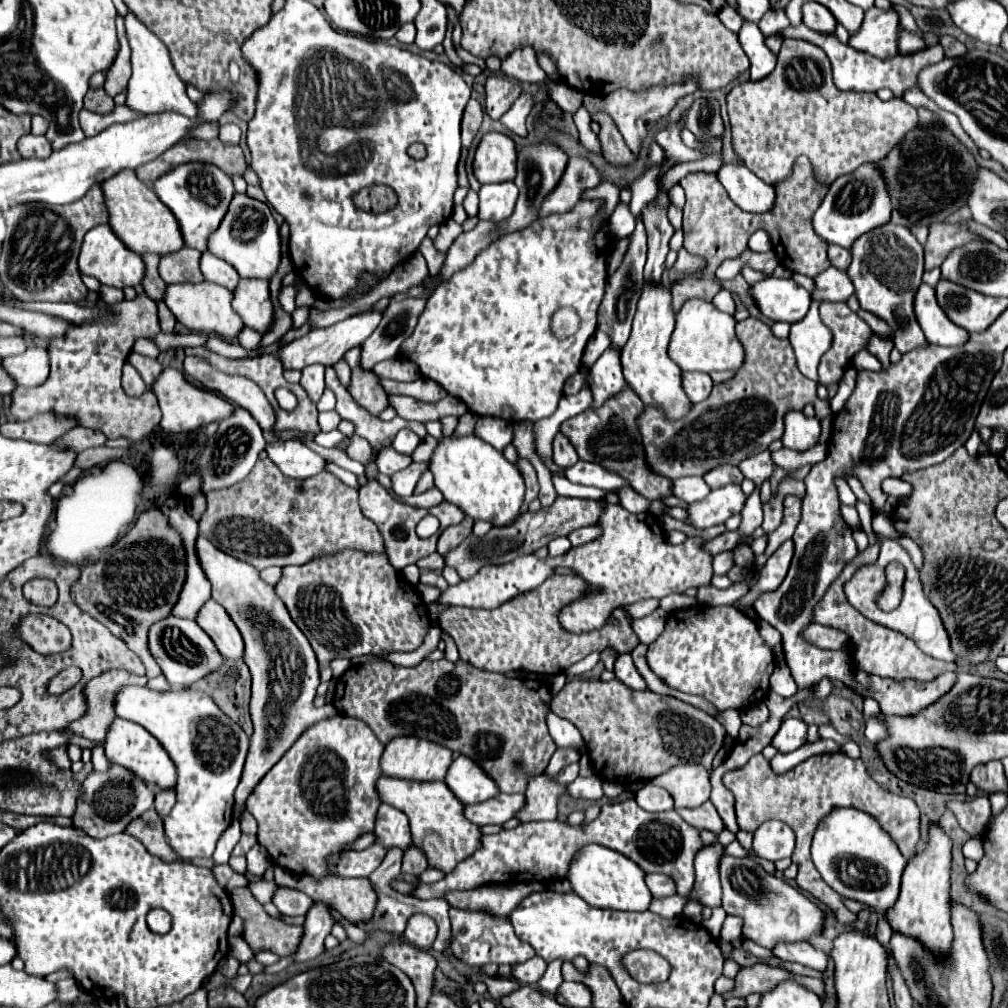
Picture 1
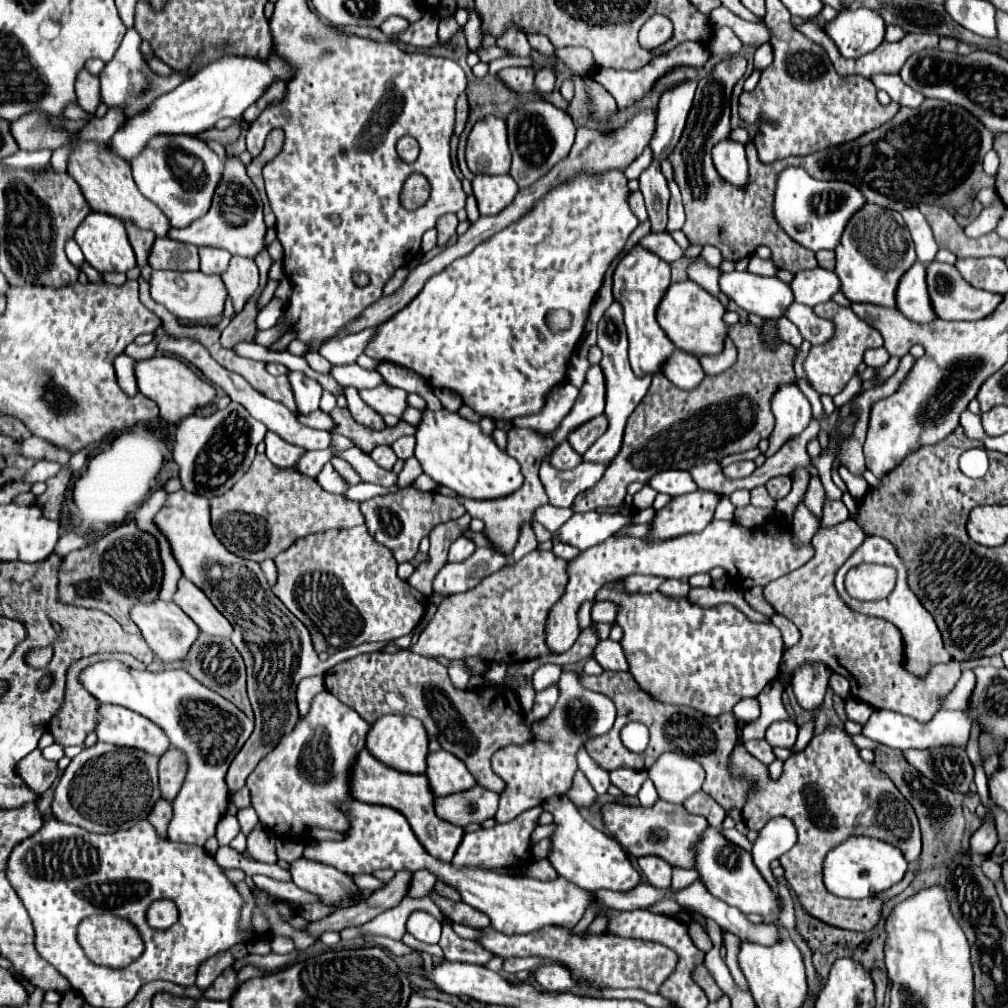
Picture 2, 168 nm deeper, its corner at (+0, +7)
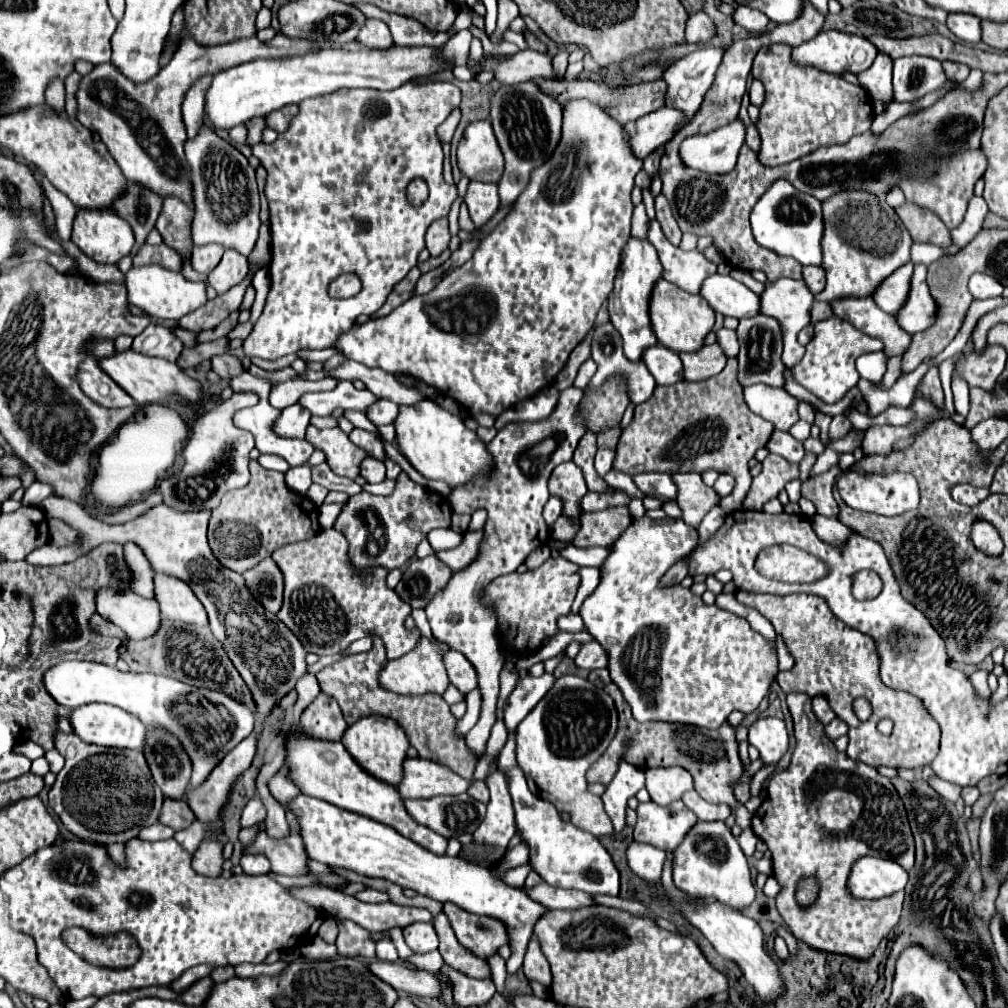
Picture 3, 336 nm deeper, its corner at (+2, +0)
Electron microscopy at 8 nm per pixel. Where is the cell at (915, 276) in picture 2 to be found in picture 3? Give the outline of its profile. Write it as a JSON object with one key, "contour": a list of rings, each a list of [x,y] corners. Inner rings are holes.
{"contour":[[[908,262],[906,266],[898,268],[890,278],[886,278],[886,282],[882,282],[878,294],[874,294],[874,302],[878,304],[878,308],[882,308],[892,316],[896,316],[904,308],[910,292],[912,272],[914,272],[914,264]]]}

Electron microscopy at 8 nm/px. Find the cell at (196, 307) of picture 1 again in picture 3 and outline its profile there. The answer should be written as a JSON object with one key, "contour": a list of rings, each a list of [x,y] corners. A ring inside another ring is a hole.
{"contour":[[[162,266],[132,268],[126,274],[126,288],[128,288],[128,302],[146,310],[156,318],[180,320],[182,316],[198,310],[198,306],[204,306],[208,302],[206,282],[190,282],[180,272],[172,272]]]}

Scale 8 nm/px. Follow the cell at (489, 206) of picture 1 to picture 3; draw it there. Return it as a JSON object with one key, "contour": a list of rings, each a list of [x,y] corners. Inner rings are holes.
{"contour":[[[470,182],[468,192],[464,198],[470,218],[474,220],[476,228],[486,224],[500,208],[500,196],[496,184],[484,184],[484,182]]]}

